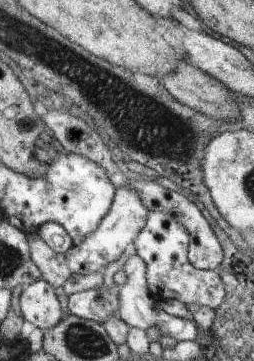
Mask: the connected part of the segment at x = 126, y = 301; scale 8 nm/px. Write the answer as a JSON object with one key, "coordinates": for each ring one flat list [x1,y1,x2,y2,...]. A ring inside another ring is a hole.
{"coordinates":[[136,253,130,256,124,263,123,271,128,280,119,291,119,309,117,315,120,319,126,322,130,328,142,329,144,332,156,329,161,336,170,336,177,342,196,340,199,329,194,322,168,315,168,313,165,313,154,305,154,301,145,284,146,263]]}

